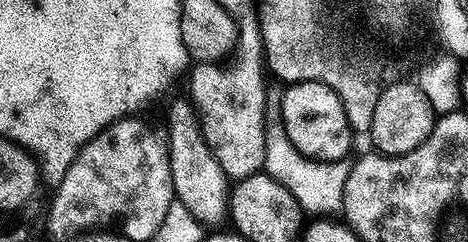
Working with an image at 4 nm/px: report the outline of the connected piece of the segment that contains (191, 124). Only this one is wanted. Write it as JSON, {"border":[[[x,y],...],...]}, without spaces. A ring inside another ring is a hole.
{"border":[[[189,99],[174,100],[170,104],[166,120],[170,145],[170,173],[174,183],[177,203],[186,207],[186,212],[202,224],[218,224],[225,221],[230,207],[230,189],[226,172],[216,162],[208,142],[198,127],[197,114]]]}

